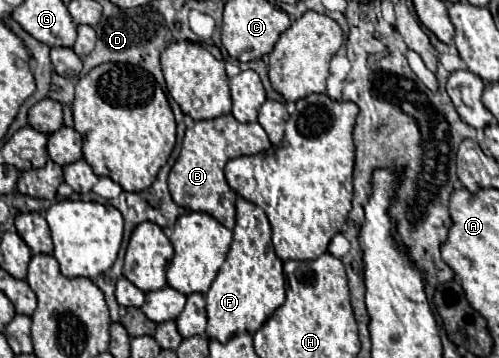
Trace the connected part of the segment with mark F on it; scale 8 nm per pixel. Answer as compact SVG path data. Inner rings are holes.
M237 198L237 224L233 228L233 242L223 262L217 278L213 280L209 292L205 294L207 300L207 338L217 342L227 342L233 334L249 332L255 334L285 302L285 274L283 262L277 258L273 244L271 244L271 226L265 212L243 200Z

